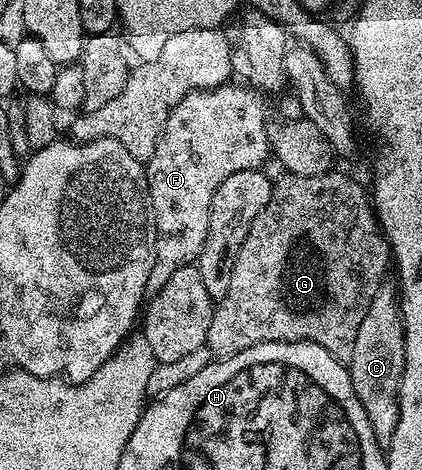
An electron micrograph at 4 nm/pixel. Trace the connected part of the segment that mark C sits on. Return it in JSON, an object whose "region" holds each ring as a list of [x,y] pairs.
{"region":[[[384,283],[376,291],[372,307],[368,307],[368,315],[364,315],[360,331],[356,331],[354,353],[349,359],[348,368],[356,399],[360,399],[360,407],[364,407],[368,423],[372,423],[378,444],[388,447],[392,443],[392,435],[396,435],[396,423],[400,419],[398,388],[404,371],[402,306],[393,284]]]}

